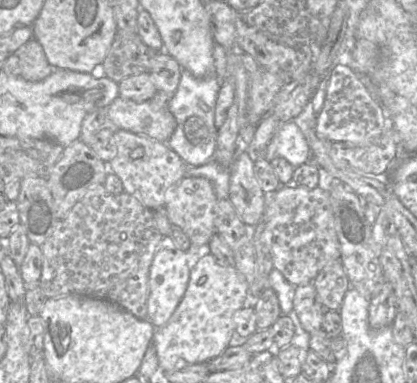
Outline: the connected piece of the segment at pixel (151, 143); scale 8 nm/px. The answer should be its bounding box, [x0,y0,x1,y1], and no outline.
[108,129,187,208]

